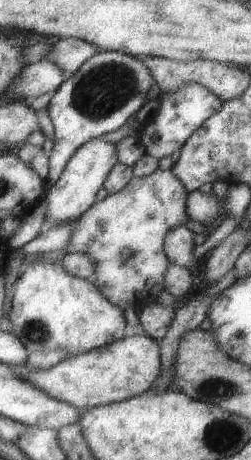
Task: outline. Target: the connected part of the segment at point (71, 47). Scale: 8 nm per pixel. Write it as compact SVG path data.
M66 37L60 39L45 56L54 62L62 71L66 70L68 75L76 73L87 59L102 51L97 45L87 41Z

